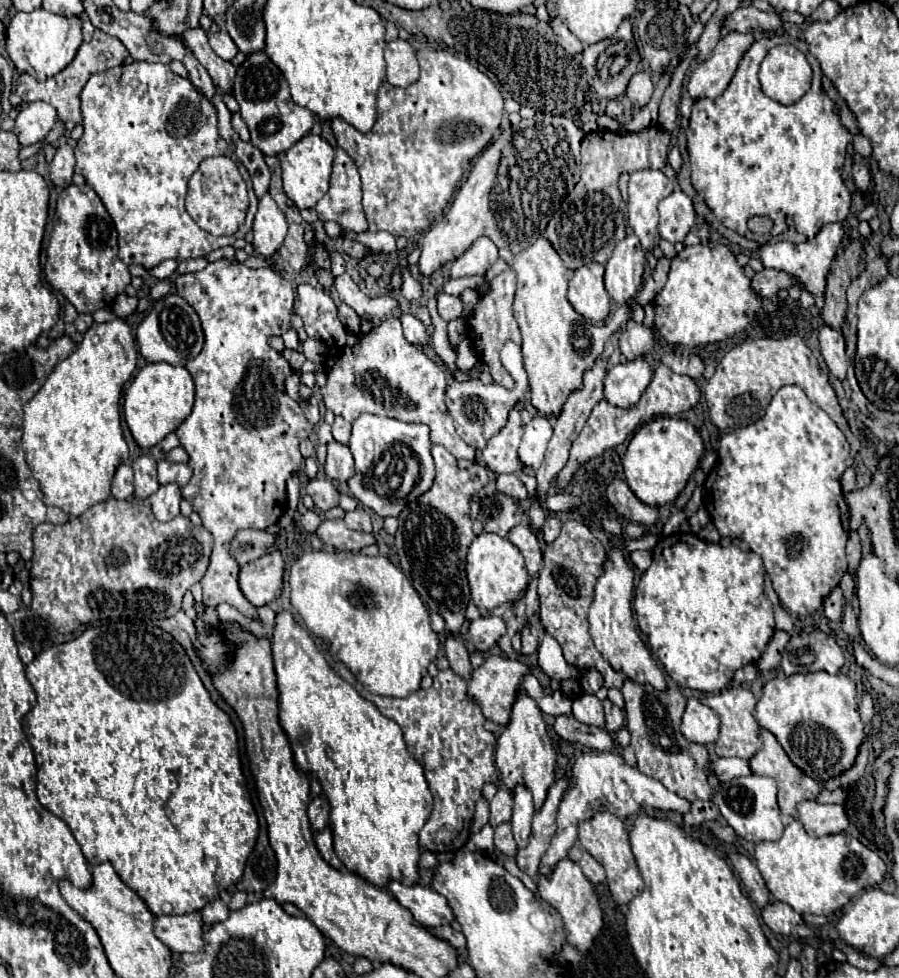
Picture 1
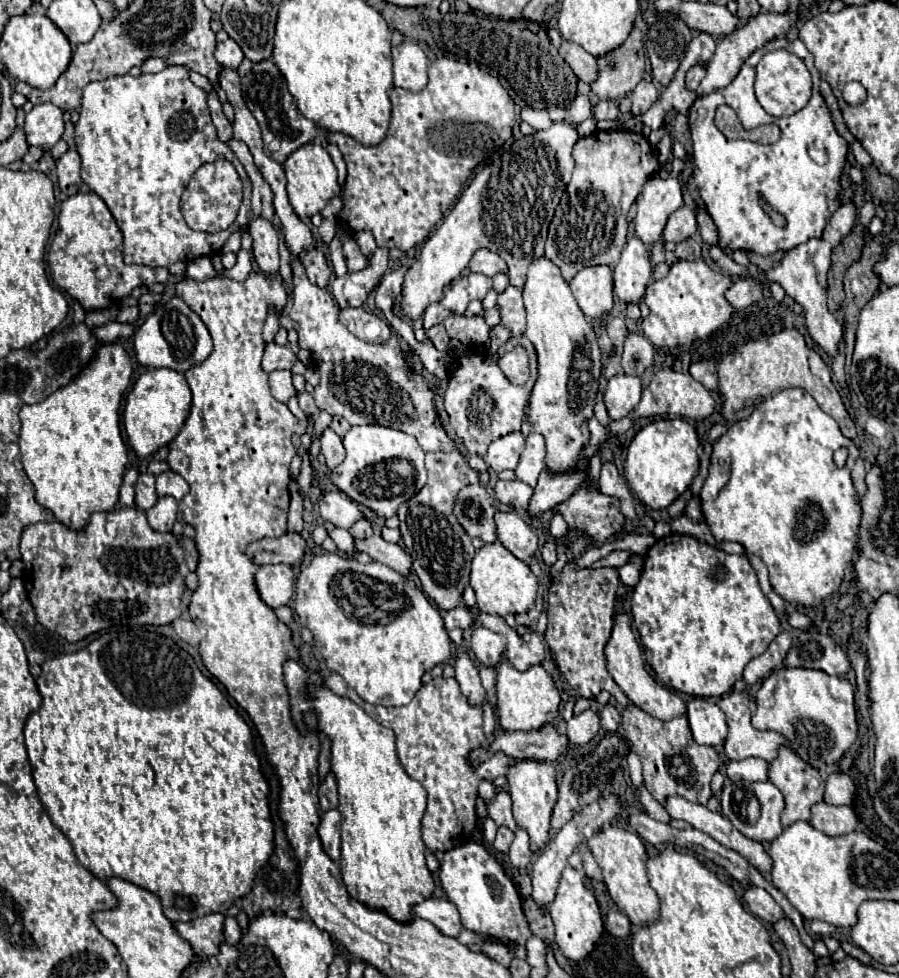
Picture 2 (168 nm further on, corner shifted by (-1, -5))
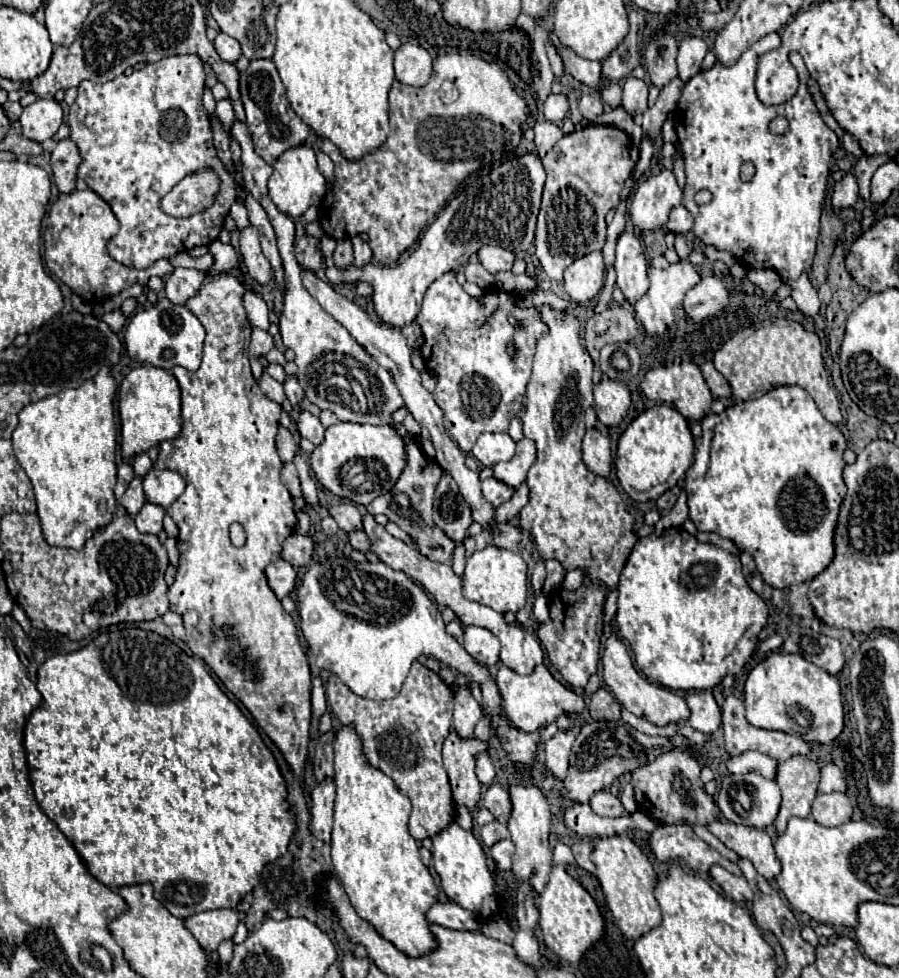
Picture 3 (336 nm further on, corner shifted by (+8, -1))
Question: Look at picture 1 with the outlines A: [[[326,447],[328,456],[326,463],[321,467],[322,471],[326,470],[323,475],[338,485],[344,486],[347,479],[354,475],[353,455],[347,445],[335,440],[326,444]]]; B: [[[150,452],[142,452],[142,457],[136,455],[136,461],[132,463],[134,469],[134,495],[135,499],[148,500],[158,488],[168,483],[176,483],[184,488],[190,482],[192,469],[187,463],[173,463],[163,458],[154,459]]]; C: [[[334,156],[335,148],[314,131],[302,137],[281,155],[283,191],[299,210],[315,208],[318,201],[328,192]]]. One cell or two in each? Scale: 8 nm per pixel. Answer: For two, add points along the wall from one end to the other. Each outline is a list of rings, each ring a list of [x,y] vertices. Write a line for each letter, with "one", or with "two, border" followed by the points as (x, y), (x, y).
A: one
B: two, border (158, 459), (156, 462), (156, 477), (161, 485)
C: one

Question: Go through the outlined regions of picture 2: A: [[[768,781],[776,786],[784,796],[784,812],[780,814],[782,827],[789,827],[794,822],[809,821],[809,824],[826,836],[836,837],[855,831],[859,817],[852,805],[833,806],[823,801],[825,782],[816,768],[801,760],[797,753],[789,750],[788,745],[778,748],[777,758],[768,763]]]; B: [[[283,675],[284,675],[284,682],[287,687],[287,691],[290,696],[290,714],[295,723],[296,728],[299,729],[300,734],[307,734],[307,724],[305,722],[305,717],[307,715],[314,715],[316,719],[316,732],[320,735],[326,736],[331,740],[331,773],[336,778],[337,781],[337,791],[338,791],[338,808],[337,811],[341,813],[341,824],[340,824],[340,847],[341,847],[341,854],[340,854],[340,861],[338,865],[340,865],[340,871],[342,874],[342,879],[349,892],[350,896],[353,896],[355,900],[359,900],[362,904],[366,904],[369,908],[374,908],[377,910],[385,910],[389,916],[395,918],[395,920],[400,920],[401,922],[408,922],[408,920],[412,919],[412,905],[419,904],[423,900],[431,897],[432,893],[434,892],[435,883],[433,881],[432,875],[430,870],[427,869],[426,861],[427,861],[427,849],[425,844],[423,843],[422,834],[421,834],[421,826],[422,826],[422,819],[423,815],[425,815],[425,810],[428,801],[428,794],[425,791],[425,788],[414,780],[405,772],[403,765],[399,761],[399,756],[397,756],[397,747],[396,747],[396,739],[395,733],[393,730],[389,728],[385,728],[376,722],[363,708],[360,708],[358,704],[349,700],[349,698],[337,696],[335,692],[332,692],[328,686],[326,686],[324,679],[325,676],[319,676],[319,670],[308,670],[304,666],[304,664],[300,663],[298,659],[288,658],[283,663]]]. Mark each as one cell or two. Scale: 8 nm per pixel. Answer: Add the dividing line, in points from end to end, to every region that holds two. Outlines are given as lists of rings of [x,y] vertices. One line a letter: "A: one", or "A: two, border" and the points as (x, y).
A: two, border (822, 801), (817, 802), (809, 810), (810, 818), (807, 820)
B: one

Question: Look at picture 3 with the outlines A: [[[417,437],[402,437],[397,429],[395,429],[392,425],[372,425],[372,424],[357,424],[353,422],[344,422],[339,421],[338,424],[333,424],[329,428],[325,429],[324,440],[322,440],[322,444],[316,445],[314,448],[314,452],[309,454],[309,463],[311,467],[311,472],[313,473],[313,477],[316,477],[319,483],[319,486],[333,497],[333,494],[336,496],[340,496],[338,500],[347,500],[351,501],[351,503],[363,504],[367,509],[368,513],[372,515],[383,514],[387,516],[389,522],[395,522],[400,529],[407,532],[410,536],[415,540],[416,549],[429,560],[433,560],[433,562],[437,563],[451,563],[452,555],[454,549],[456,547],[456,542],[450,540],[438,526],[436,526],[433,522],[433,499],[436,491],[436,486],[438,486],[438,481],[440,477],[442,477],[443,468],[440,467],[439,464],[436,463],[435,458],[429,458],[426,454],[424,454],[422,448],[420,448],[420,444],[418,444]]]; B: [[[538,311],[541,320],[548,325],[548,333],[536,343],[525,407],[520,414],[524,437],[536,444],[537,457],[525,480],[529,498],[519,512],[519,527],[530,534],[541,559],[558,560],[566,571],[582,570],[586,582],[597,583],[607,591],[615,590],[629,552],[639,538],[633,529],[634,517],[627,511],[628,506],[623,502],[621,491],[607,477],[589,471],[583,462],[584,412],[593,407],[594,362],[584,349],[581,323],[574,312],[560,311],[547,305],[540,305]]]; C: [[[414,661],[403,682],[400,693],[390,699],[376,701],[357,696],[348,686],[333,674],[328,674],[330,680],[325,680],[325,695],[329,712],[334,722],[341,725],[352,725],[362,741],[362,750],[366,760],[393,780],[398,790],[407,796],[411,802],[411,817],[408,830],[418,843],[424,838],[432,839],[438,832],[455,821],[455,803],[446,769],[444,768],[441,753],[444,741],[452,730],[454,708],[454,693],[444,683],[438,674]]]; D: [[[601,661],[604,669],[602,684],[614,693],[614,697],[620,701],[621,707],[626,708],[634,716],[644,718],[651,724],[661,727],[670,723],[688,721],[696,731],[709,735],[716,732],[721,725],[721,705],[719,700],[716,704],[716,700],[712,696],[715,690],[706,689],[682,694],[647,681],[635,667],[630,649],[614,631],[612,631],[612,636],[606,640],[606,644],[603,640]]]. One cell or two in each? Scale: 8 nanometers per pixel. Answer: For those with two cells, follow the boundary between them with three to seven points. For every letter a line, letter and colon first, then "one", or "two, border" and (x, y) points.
A: two, border (403, 437), (403, 450), (405, 452), (403, 469), (386, 493), (378, 495), (365, 506)
B: one
C: one
D: two, border (684, 694), (683, 696), (688, 708), (687, 720)

